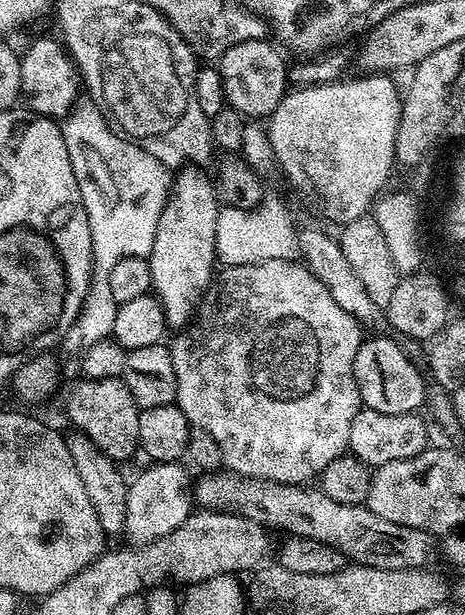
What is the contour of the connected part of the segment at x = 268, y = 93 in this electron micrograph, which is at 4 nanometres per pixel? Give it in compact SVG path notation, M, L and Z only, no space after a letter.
M269 41L245 42L228 48L221 56L220 69L227 103L250 120L265 119L288 93L286 66L269 46Z

